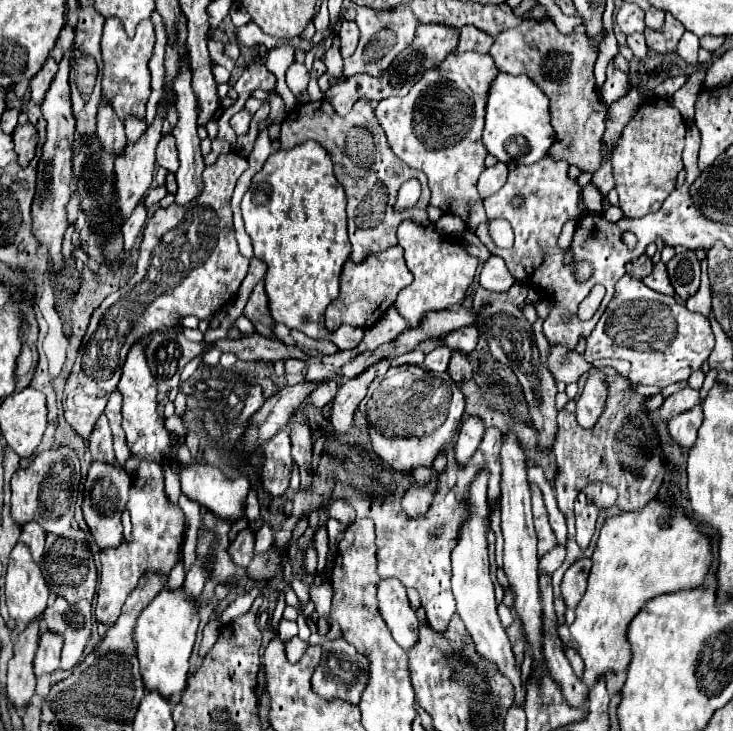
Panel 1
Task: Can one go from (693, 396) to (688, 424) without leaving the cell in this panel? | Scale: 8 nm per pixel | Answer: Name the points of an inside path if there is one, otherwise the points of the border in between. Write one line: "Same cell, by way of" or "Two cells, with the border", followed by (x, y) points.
Two cells, with the border (668, 423), (677, 414), (682, 414), (695, 406), (702, 405)

